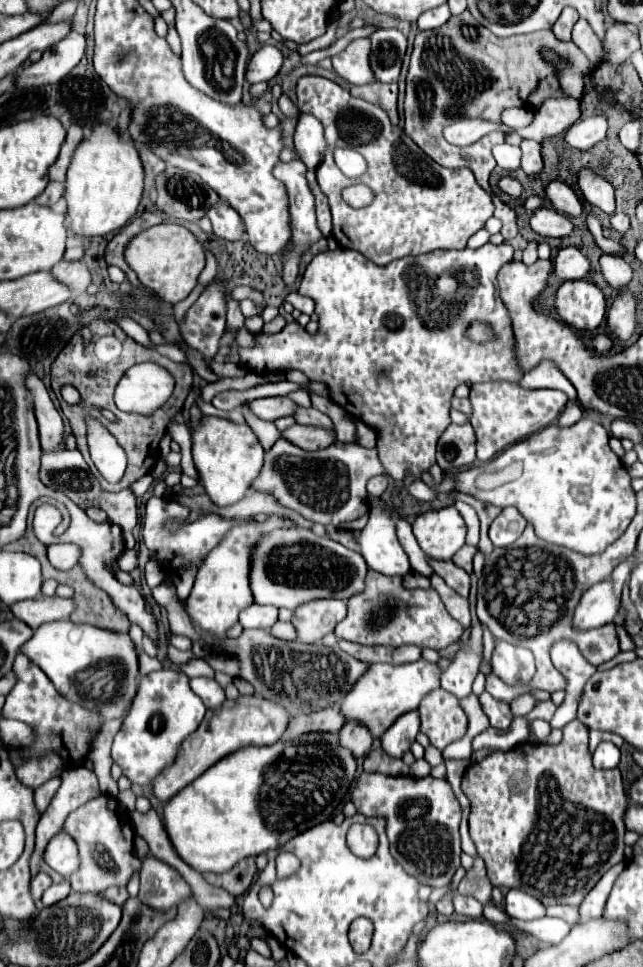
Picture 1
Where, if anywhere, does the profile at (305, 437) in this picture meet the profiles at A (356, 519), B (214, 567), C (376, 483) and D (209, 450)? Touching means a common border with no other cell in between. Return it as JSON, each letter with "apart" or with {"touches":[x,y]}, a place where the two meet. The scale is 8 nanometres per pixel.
{"A":{"touches":[306,449]},"B":"apart","C":"apart","D":"apart"}

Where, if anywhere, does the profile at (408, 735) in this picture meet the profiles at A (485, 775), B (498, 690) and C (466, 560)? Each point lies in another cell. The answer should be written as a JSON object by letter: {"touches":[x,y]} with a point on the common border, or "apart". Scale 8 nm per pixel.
{"A":"apart","B":"apart","C":"apart"}

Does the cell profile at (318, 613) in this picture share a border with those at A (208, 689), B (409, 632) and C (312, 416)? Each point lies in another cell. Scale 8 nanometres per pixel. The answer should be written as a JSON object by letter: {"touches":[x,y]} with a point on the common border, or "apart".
{"A":"apart","B":{"touches":[344,616]},"C":"apart"}

